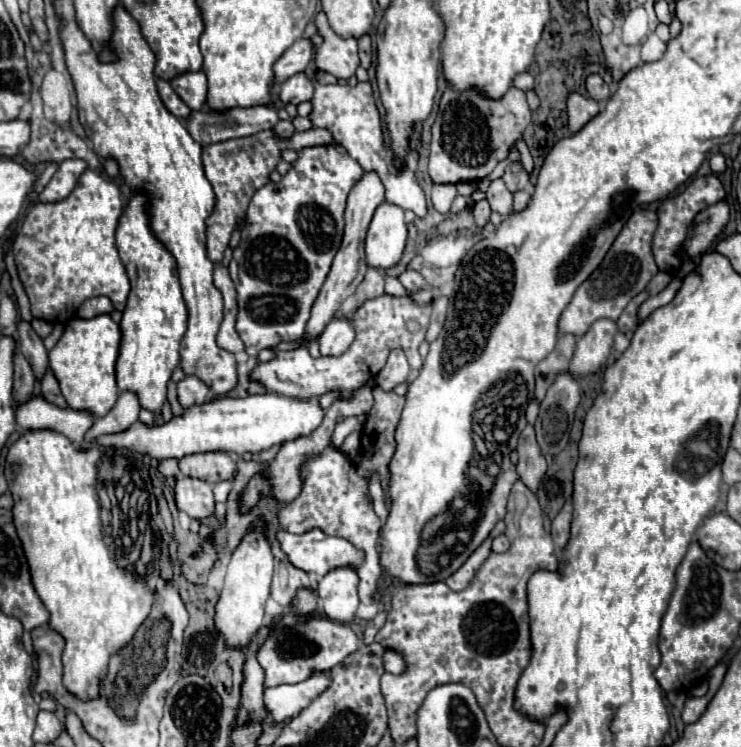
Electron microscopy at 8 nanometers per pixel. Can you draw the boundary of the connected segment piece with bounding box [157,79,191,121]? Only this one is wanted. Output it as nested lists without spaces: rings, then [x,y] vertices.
[[[157,79],[157,89],[159,89],[159,95],[161,95],[161,101],[163,105],[167,107],[167,111],[171,115],[175,115],[177,119],[181,121],[187,121],[189,115],[191,115],[191,109],[177,97],[177,93],[171,89],[169,81],[163,81],[163,79]]]

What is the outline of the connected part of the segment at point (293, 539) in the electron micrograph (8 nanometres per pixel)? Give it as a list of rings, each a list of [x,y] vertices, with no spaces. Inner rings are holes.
[[[317,529],[301,535],[279,531],[277,537],[295,567],[307,573],[317,573],[319,577],[325,577],[327,571],[337,567],[355,569],[365,559],[365,553],[351,541],[343,537],[329,537]]]

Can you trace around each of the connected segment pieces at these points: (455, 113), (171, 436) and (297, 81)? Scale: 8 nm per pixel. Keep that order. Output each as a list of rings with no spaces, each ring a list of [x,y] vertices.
[[[511,87],[503,99],[485,99],[477,91],[445,89],[437,119],[431,127],[429,175],[433,183],[473,183],[487,177],[507,157],[515,141],[531,123],[525,93]]]
[[[265,393],[265,395],[249,395],[245,399],[231,399],[221,397],[201,407],[185,409],[183,417],[173,417],[169,423],[159,427],[147,427],[143,423],[133,423],[129,431],[121,435],[103,435],[97,439],[99,445],[111,447],[127,447],[131,451],[151,455],[155,459],[181,459],[193,453],[205,451],[231,451],[237,455],[257,453],[263,449],[273,447],[275,443],[285,443],[289,439],[297,439],[301,435],[313,433],[323,419],[323,409],[319,401],[293,401],[279,393]]]
[[[297,73],[293,77],[289,77],[287,81],[281,83],[281,101],[283,103],[293,103],[299,105],[303,101],[311,101],[313,97],[313,81],[309,75],[305,73]]]

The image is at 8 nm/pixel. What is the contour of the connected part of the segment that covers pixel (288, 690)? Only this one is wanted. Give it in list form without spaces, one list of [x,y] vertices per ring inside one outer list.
[[[313,671],[311,677],[299,683],[283,683],[265,691],[265,705],[273,723],[287,721],[303,711],[315,697],[319,697],[331,685],[327,671]]]

